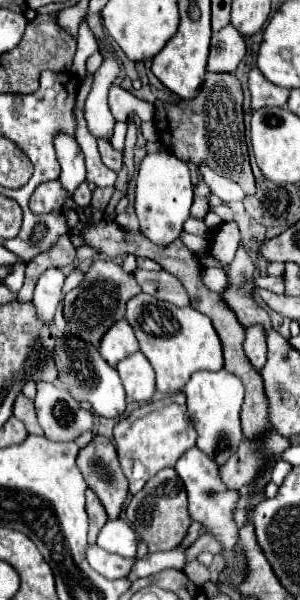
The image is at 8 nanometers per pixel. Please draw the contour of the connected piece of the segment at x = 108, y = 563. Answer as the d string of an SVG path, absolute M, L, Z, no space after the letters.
M90 546L88 548L88 564L100 572L102 576L106 576L108 580L118 580L118 578L126 578L134 566L136 558L128 560L116 554L108 554L98 546Z

